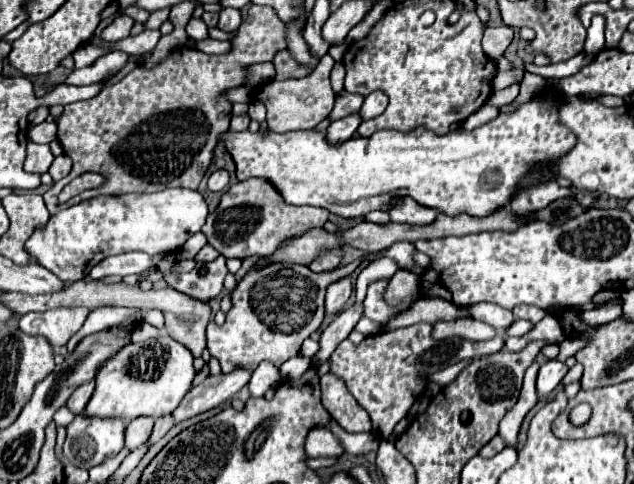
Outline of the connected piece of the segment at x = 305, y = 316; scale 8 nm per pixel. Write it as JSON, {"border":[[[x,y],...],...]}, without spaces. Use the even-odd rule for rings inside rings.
{"border":[[[377,253],[366,254],[346,267],[334,269],[332,273],[312,273],[306,265],[288,261],[276,261],[260,269],[250,269],[242,277],[242,281],[238,281],[232,293],[232,307],[226,313],[226,321],[222,325],[210,321],[206,327],[210,357],[216,357],[220,361],[222,373],[232,371],[232,367],[256,369],[260,361],[272,361],[274,365],[282,365],[284,361],[294,357],[300,351],[304,339],[320,327],[324,319],[324,297],[328,285],[354,273],[364,259],[374,261],[378,257]],[[256,307],[268,307],[270,323],[282,323],[282,331],[276,331],[272,325],[268,327],[266,323],[262,323]]]}

